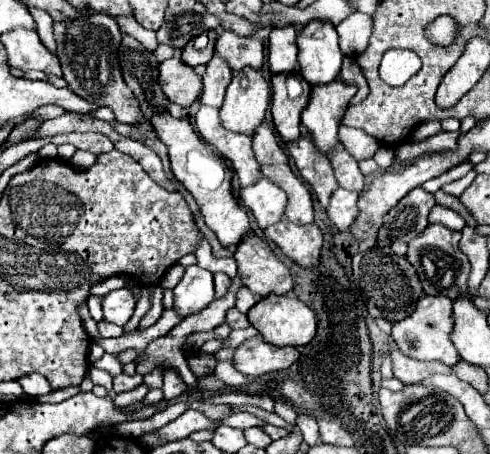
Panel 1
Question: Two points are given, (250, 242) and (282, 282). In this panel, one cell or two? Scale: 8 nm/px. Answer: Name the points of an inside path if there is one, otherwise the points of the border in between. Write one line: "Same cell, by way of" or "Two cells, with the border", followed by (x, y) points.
Same cell, by way of (254, 270)

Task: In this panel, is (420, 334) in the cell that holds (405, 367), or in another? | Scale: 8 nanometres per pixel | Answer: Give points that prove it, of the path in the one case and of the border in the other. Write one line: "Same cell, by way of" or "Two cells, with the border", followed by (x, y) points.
Two cells, with the border (398, 349), (402, 353), (404, 353), (405, 356), (413, 357), (415, 360), (442, 362), (443, 364), (445, 364), (445, 366), (450, 366), (451, 368)

